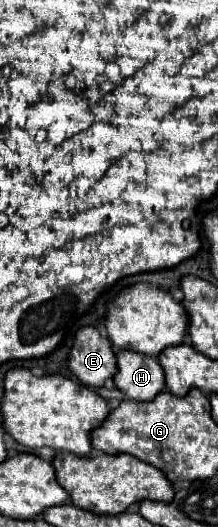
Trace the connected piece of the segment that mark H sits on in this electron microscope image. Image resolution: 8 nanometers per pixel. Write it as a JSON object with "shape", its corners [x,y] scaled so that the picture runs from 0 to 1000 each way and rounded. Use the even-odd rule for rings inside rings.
{"shape":[[[546,666],[537,670],[537,696],[546,696],[546,704],[528,708],[518,723],[528,723],[537,738],[555,738],[610,761],[693,761],[711,750],[729,750],[757,738],[757,719],[748,719],[757,708],[711,677],[647,674],[619,666]]]}

